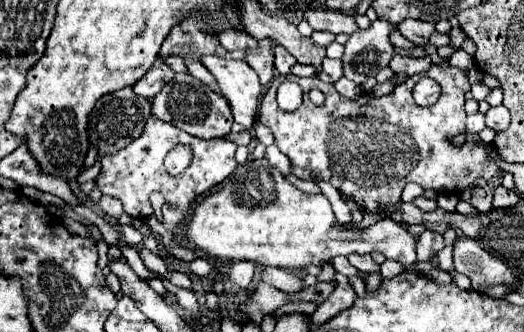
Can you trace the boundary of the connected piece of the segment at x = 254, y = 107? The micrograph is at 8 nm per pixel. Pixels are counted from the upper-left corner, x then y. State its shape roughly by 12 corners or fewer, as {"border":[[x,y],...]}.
{"border":[[202,55],[232,107],[234,121],[260,143],[274,137],[256,121],[262,93],[246,61]]}

